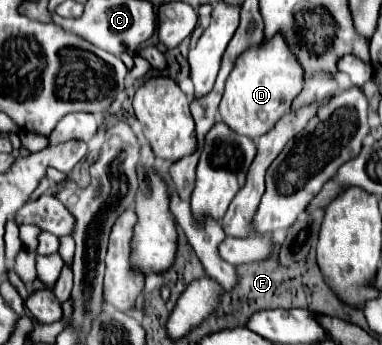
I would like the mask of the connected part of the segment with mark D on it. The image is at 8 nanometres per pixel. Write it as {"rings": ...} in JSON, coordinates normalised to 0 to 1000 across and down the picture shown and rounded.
{"rings":[[[720,101],[715,113],[636,148],[589,241],[589,270],[573,304],[579,345],[615,386],[673,409],[762,316],[767,287],[793,258],[793,223],[798,206],[783,194],[783,171],[762,154],[741,101]]]}

